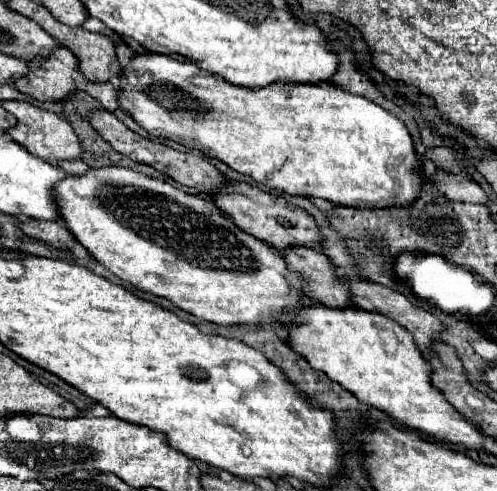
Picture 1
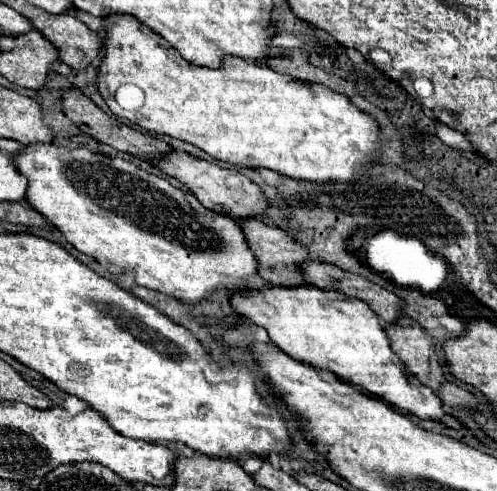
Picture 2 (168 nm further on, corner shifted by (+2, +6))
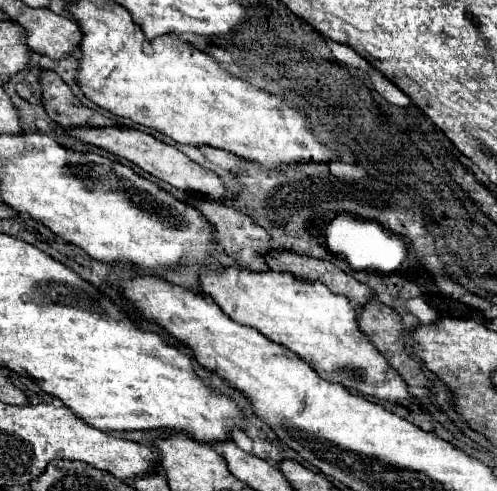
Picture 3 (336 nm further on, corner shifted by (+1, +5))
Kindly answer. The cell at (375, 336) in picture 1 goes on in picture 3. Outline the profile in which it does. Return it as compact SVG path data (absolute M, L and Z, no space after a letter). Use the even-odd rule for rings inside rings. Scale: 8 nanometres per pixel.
M204 268L200 288L220 306L230 320L252 326L268 340L286 346L298 358L308 362L324 380L356 390L364 396L376 396L388 402L412 400L406 382L396 370L390 370L386 358L376 352L370 340L358 330L356 308L340 294L330 292L322 282L296 278L292 272L246 270L246 268Z

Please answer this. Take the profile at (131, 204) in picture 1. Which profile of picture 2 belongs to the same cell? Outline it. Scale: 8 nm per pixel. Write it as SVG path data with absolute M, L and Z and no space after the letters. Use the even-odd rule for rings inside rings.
M37 143L37 145L31 145L27 147L23 153L19 153L17 157L13 157L13 161L17 161L17 167L21 169L21 173L25 173L25 177L29 177L29 205L33 209L37 209L45 219L49 219L63 235L65 239L81 253L85 255L91 255L99 261L101 267L105 267L111 275L119 275L119 273L133 273L135 275L135 283L137 285L143 285L143 287L149 287L149 289L155 289L159 293L165 293L165 295L171 295L187 305L195 305L207 297L211 297L213 293L225 289L225 291L241 291L241 281L245 283L247 279L245 277L255 277L257 275L257 257L255 253L251 251L247 239L243 237L243 229L239 227L237 221L233 221L229 215L221 215L221 213L215 213L207 207L203 207L197 197L191 193L191 191L185 191L185 189L177 189L173 187L167 179L163 177L157 177L153 173L147 173L143 171L141 167L133 165L131 161L125 161L125 159L111 159L107 155L101 155L101 153L93 153L93 151L87 151L87 149L67 149L67 147L59 147L55 143Z

